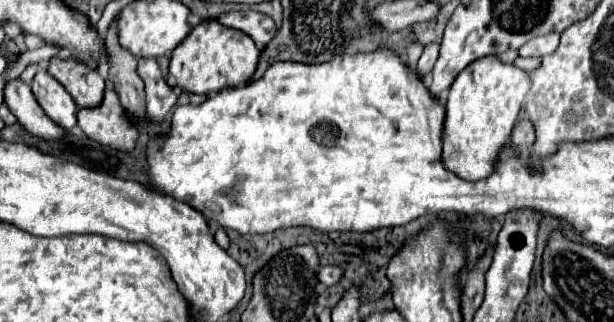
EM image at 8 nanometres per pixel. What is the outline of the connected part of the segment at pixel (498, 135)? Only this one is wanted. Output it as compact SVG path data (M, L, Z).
M485 56L471 62L451 84L445 104L443 164L465 180L481 180L493 172L493 162L509 144L523 98L531 88L527 70L501 62L497 56Z

